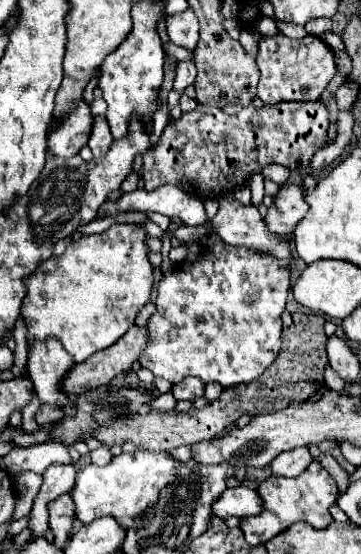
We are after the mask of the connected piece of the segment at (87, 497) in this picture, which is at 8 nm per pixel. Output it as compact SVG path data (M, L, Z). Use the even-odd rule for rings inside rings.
M137 448L135 454L123 452L119 456L113 456L107 466L89 464L81 472L77 472L75 488L71 492L75 510L77 510L75 516L83 524L89 524L99 516L115 516L117 522L121 522L121 526L131 528L137 524L135 518L147 506L157 502L161 488L165 488L169 482L173 482L177 478L177 470L181 470L181 466L193 466L193 460L181 462L181 460L175 460L167 452L153 454L153 452L141 450L141 448Z

